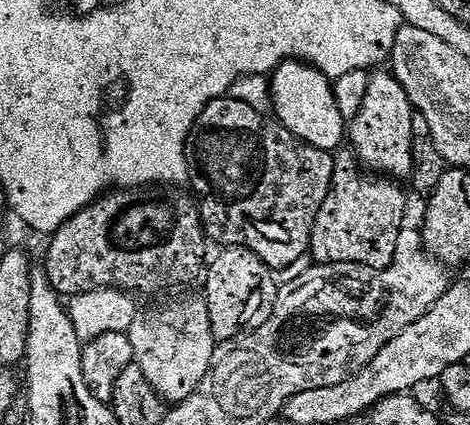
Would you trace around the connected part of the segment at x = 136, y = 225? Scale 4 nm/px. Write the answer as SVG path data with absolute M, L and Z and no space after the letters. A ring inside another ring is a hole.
M151 185L146 189L115 189L110 193L90 203L85 209L81 209L69 221L65 221L56 229L54 235L50 236L47 247L47 268L45 274L51 280L56 291L63 297L74 297L84 295L90 291L106 291L118 289L124 293L136 293L140 291L143 295L155 295L158 291L167 291L170 287L183 287L191 283L195 278L202 276L205 271L205 264L208 262L207 247L209 248L209 236L204 228L203 219L199 216L199 205L196 196L190 190L179 191L158 191L158 186Z

